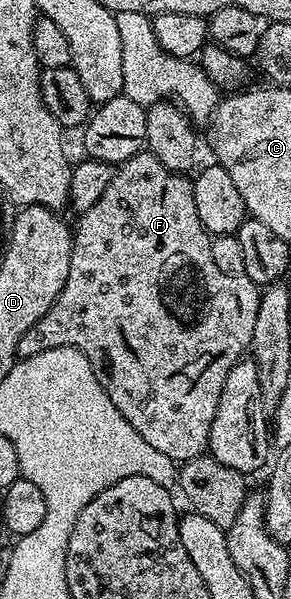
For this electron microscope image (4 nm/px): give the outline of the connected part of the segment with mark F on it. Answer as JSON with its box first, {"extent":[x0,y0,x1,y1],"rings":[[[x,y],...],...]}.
{"extent":[18,152,261,464],"rings":[[[142,152],[120,163],[113,171],[111,184],[107,184],[107,192],[103,192],[97,203],[89,211],[82,213],[80,218],[81,223],[73,230],[71,268],[67,272],[67,284],[63,284],[63,292],[59,292],[53,307],[19,340],[18,359],[30,358],[40,350],[50,350],[56,346],[73,346],[83,352],[83,356],[87,356],[99,384],[103,384],[103,392],[111,396],[111,404],[119,408],[123,420],[127,420],[127,424],[131,424],[131,428],[135,428],[135,432],[139,432],[139,436],[143,436],[143,440],[147,440],[151,448],[163,452],[163,456],[178,464],[202,457],[209,449],[211,420],[215,420],[215,408],[219,404],[227,372],[231,372],[235,363],[246,357],[247,351],[253,345],[255,315],[259,313],[261,290],[245,273],[227,276],[227,272],[219,272],[219,267],[211,256],[213,238],[203,228],[199,212],[195,212],[192,181],[184,173],[163,168],[163,164],[159,164],[154,154]]]}

